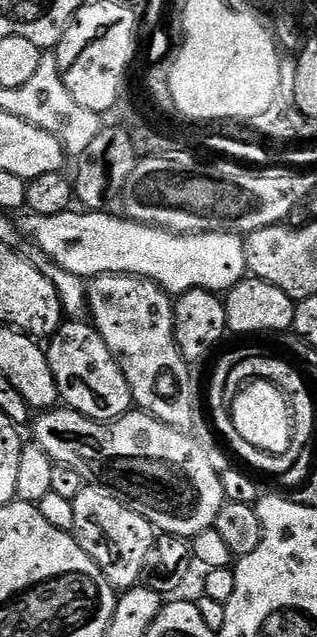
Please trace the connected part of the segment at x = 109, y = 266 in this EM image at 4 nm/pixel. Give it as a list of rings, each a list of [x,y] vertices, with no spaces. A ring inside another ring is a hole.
[[[72,208],[57,216],[41,216],[24,213],[18,219],[20,231],[34,245],[38,246],[45,256],[49,256],[56,266],[65,268],[65,272],[73,272],[78,278],[94,280],[104,274],[132,274],[135,278],[148,278],[162,290],[172,296],[178,296],[190,290],[209,290],[226,292],[248,277],[246,264],[246,244],[238,234],[225,232],[209,232],[208,234],[174,234],[172,230],[163,230],[159,226],[147,226],[134,218],[104,212]]]

